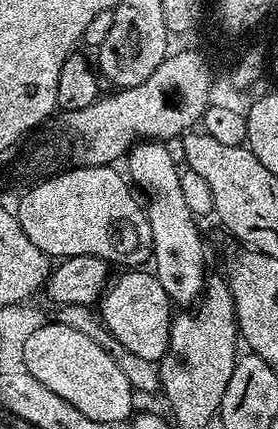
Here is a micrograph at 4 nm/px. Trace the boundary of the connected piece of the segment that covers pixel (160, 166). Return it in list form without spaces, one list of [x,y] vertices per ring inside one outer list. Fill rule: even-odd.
[[[160,141],[137,142],[126,156],[126,175],[137,188],[140,186],[144,190],[143,198],[146,200],[152,234],[150,263],[156,280],[162,285],[162,289],[166,289],[173,304],[192,305],[199,300],[206,286],[204,243],[200,240],[199,229],[196,228],[197,216],[192,215],[190,209],[186,209],[186,200],[182,197],[181,168],[176,167],[175,157],[164,147],[167,146]]]

